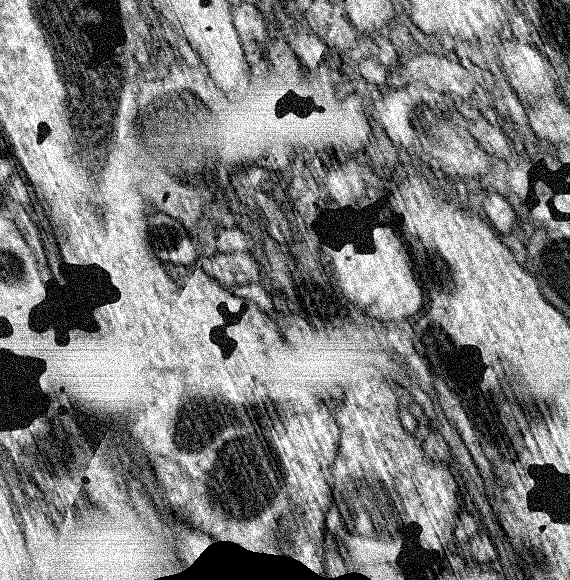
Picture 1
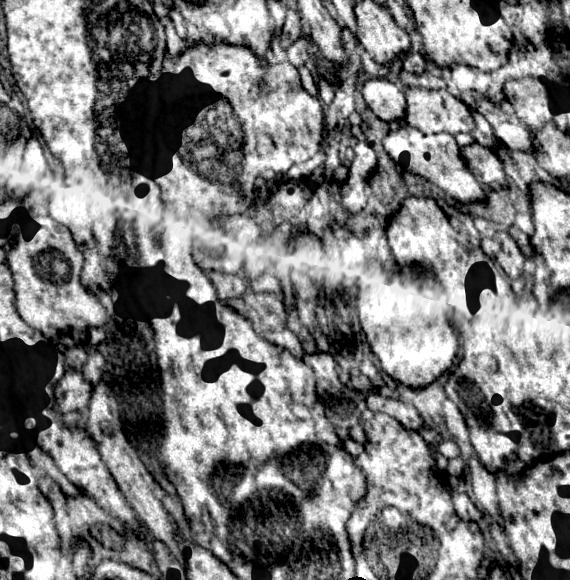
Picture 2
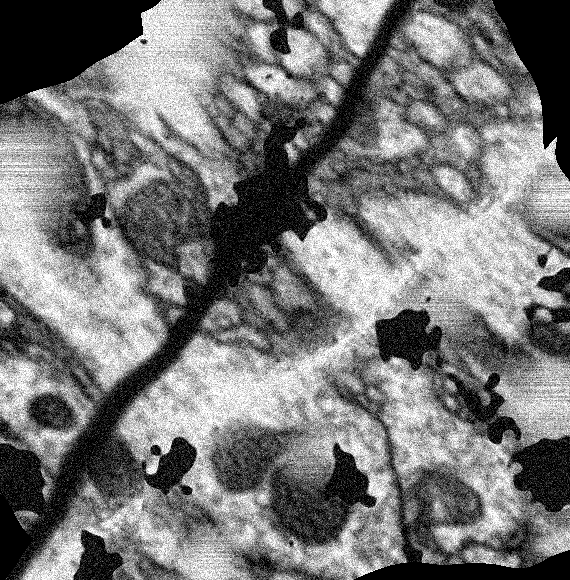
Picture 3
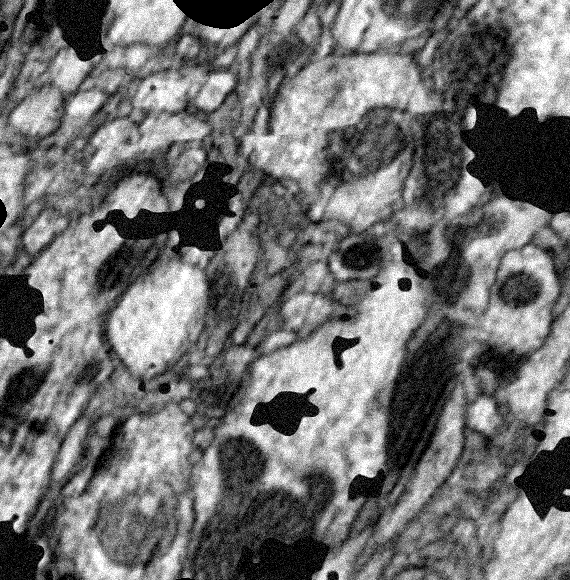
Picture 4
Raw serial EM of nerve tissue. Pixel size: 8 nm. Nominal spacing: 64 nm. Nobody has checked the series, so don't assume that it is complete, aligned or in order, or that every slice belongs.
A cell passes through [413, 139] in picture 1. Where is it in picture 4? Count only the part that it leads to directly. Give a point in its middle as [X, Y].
[162, 132]

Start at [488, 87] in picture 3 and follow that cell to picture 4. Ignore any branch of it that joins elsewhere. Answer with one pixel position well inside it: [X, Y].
[43, 110]

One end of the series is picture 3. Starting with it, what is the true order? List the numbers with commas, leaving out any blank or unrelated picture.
3, 1, 2, 4

